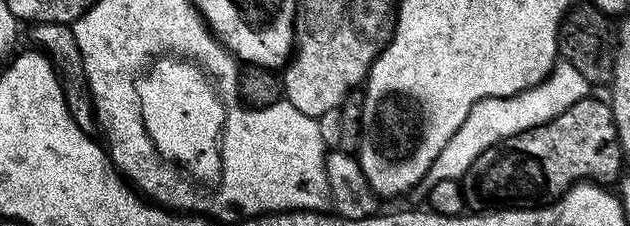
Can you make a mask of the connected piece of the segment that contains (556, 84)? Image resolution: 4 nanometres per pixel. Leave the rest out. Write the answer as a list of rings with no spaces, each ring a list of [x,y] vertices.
[[[559,62],[554,65],[549,76],[528,90],[517,92],[515,96],[493,96],[476,102],[476,106],[468,110],[468,118],[464,118],[464,126],[460,126],[460,130],[456,130],[456,134],[448,138],[448,146],[444,146],[444,150],[440,150],[440,154],[436,157],[436,162],[432,162],[428,174],[421,182],[421,187],[429,190],[436,186],[436,182],[461,181],[468,166],[472,166],[472,162],[476,162],[476,158],[480,158],[484,150],[500,143],[501,140],[507,140],[509,136],[515,136],[517,132],[526,132],[530,128],[554,120],[561,112],[568,110],[568,106],[580,102],[586,95],[588,95],[588,85],[584,74],[580,74],[576,66]]]

